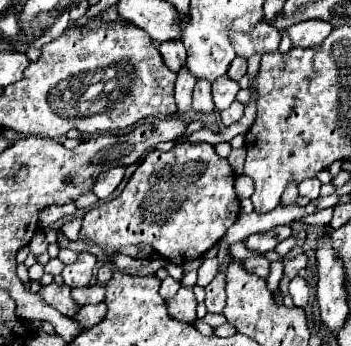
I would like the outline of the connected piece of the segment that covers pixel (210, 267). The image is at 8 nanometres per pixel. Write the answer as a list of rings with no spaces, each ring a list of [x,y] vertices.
[[[204,259],[204,263],[198,269],[198,285],[206,287],[218,273],[218,259]]]

